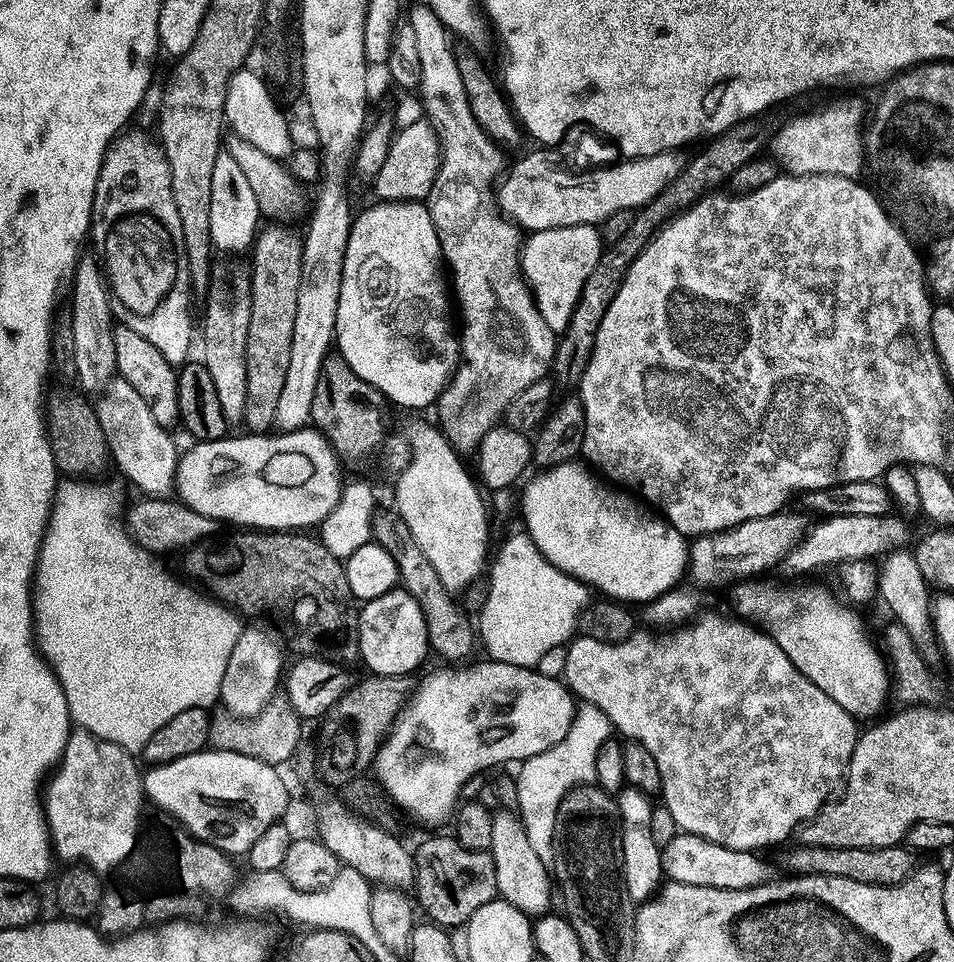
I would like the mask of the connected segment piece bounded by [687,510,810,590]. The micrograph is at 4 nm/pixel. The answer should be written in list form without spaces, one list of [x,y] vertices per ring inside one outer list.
[[[781,510],[774,515],[750,519],[726,531],[710,535],[697,536],[689,545],[689,564],[687,575],[695,587],[704,588],[712,585],[724,576],[740,576],[736,578],[752,578],[774,565],[796,547],[807,535],[810,528],[807,515],[794,514],[789,510]]]

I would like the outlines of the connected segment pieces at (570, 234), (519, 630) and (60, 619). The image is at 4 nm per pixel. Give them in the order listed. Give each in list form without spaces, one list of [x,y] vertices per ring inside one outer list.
[[[595,224],[536,231],[523,241],[518,256],[520,271],[533,295],[536,308],[542,314],[544,324],[550,326],[557,336],[567,332],[574,306],[590,273],[598,266],[601,251],[601,233]]]
[[[521,534],[521,536],[512,536],[508,541],[505,542],[504,545],[501,546],[500,549],[495,549],[494,555],[490,560],[490,572],[492,568],[492,574],[489,573],[488,579],[490,583],[488,600],[486,600],[486,604],[484,604],[483,610],[478,615],[478,619],[476,622],[476,626],[478,629],[478,638],[480,638],[484,644],[484,648],[487,652],[487,657],[491,660],[509,662],[511,665],[522,665],[524,667],[535,667],[538,663],[539,658],[542,654],[546,653],[550,648],[554,648],[554,646],[558,646],[560,644],[564,644],[568,639],[573,637],[575,630],[577,629],[578,618],[586,608],[589,603],[590,590],[587,585],[581,583],[580,580],[576,580],[573,576],[569,575],[566,572],[563,572],[558,566],[554,566],[551,562],[540,553],[538,550],[538,546],[532,541],[532,537],[527,534]]]
[[[68,478],[63,481],[57,487],[56,495],[54,497],[54,503],[52,506],[52,514],[48,518],[48,526],[44,529],[44,541],[40,544],[40,559],[36,565],[36,574],[34,577],[34,583],[32,585],[32,615],[34,617],[34,639],[36,641],[36,647],[39,648],[41,656],[48,661],[48,664],[55,672],[58,682],[62,686],[62,690],[66,694],[66,702],[68,703],[68,712],[72,715],[73,725],[77,729],[89,732],[91,736],[96,736],[99,740],[105,740],[106,742],[114,742],[118,746],[122,746],[127,752],[133,754],[140,754],[143,748],[150,741],[151,735],[154,734],[159,727],[165,726],[166,722],[170,721],[170,718],[179,714],[182,710],[190,710],[191,707],[198,707],[204,709],[211,709],[220,699],[220,687],[222,686],[222,674],[226,674],[226,662],[230,662],[230,650],[234,650],[234,642],[238,642],[242,631],[242,623],[240,624],[241,617],[237,615],[231,607],[225,606],[219,599],[213,598],[211,595],[205,594],[203,591],[195,592],[191,588],[191,583],[183,584],[176,576],[171,576],[170,573],[164,569],[163,559],[157,558],[153,553],[148,552],[140,544],[137,544],[131,536],[128,535],[128,530],[125,521],[122,519],[122,513],[125,511],[126,503],[124,504],[124,496],[116,488],[111,488],[108,484],[96,484],[100,482],[89,482],[84,478]]]

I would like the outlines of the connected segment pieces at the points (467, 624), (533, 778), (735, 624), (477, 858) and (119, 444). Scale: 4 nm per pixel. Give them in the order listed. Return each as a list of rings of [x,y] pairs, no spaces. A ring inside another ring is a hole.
[[[379,515],[373,519],[372,535],[375,543],[391,554],[397,566],[399,583],[422,606],[422,614],[426,618],[428,631],[428,647],[433,653],[437,652],[444,662],[464,662],[472,652],[472,638],[474,642],[474,624],[466,615],[461,605],[454,599],[453,593],[438,578],[438,572],[431,565],[426,554],[415,542],[409,527],[395,517]]]
[[[592,738],[588,744],[564,744],[558,740],[542,753],[521,763],[516,778],[516,812],[530,847],[539,856],[549,857],[553,851],[557,810],[565,793],[595,781],[595,762],[601,745],[596,738]]]
[[[700,614],[683,626],[665,631],[665,636],[651,636],[648,632],[636,630],[616,643],[596,641],[588,636],[577,635],[567,645],[568,653],[562,680],[573,697],[580,699],[581,696],[586,703],[593,704],[622,735],[629,736],[632,739],[629,741],[635,742],[651,754],[658,766],[658,774],[661,775],[658,788],[660,792],[664,791],[663,807],[668,808],[670,818],[674,820],[680,832],[700,835],[710,842],[733,848],[735,851],[751,852],[768,848],[771,844],[786,839],[792,830],[794,832],[801,823],[809,821],[820,811],[827,803],[828,794],[839,778],[841,781],[860,732],[858,727],[856,728],[855,717],[842,710],[838,702],[834,702],[834,698],[824,693],[823,688],[814,686],[810,678],[802,675],[794,666],[791,655],[781,645],[765,631],[757,627],[750,628],[746,625],[749,623],[743,619],[735,619],[727,620],[724,616]]]
[[[455,835],[448,836],[432,836],[429,840],[421,842],[417,848],[414,848],[414,889],[416,888],[416,896],[414,892],[414,900],[420,908],[425,912],[427,919],[431,923],[439,924],[441,928],[449,930],[458,929],[464,926],[471,915],[474,914],[480,906],[497,899],[498,889],[496,887],[495,864],[488,850],[479,852],[478,850],[470,850],[464,848],[456,841]],[[432,848],[436,848],[436,880],[428,881],[428,875],[432,872]]]
[[[113,377],[99,395],[94,413],[103,430],[113,465],[140,490],[152,498],[167,497],[175,487],[177,462],[180,457],[171,436],[164,430],[165,425],[156,420],[144,398],[126,379]]]

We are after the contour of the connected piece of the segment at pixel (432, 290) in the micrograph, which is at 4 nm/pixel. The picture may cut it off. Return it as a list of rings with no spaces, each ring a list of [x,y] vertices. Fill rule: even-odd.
[[[414,200],[376,203],[380,204],[366,209],[360,217],[357,215],[348,229],[334,344],[354,374],[377,388],[385,401],[393,400],[400,408],[428,408],[431,404],[433,407],[460,363],[460,342],[454,324],[452,328],[448,321],[450,292],[442,271],[438,234],[427,203]]]

